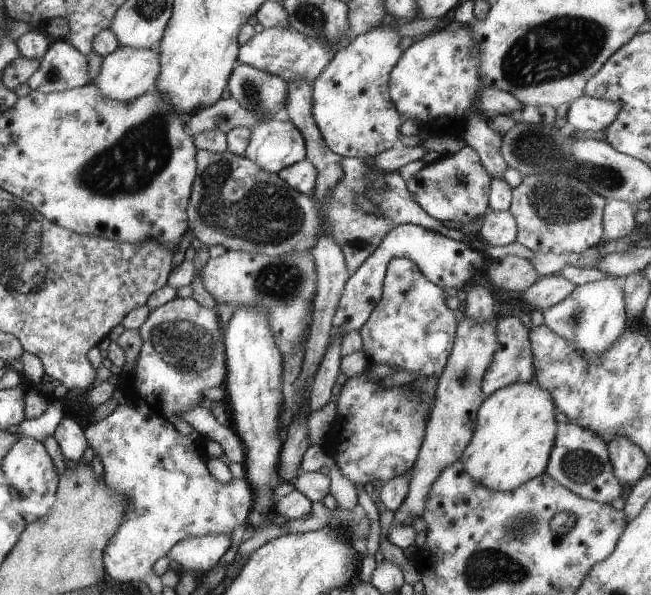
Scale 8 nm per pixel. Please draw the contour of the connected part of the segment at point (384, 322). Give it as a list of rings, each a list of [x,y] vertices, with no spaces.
[[[403,257],[392,258],[386,266],[379,300],[367,320],[358,328],[365,358],[371,364],[389,363],[402,370],[415,372],[416,378],[440,374],[451,352],[457,325],[454,312],[445,305],[446,297],[443,289],[429,282],[416,264]]]

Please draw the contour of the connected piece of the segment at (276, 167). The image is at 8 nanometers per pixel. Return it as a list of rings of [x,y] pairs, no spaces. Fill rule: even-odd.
[[[287,118],[264,119],[251,128],[244,157],[266,173],[276,173],[306,158],[303,137]]]

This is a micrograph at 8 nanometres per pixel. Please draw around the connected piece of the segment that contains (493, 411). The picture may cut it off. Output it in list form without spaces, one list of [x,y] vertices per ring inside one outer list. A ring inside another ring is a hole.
[[[533,381],[512,382],[483,398],[475,426],[459,462],[474,481],[492,491],[512,491],[541,474],[548,463],[555,438],[555,405],[551,395]]]

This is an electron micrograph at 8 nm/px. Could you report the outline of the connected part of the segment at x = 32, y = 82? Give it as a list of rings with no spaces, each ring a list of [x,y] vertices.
[[[52,39],[39,62],[39,68],[26,80],[31,91],[54,93],[89,82],[88,60],[65,39]]]

